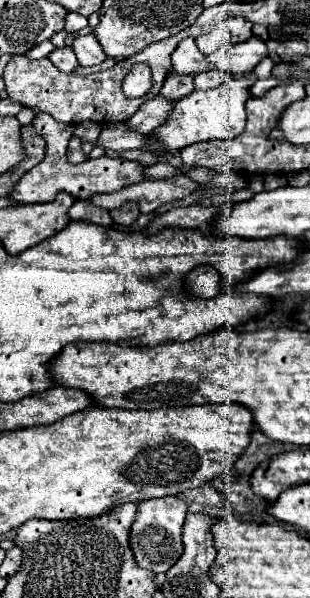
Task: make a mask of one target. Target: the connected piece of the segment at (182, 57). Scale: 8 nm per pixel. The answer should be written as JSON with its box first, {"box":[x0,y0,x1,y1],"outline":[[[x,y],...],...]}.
{"box":[171,37,213,75],"outline":[[[187,37],[177,45],[177,49],[171,55],[171,61],[173,61],[173,71],[179,75],[197,75],[213,69],[207,61],[207,55],[199,51],[193,37]]]}

